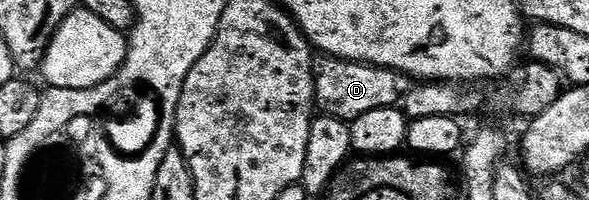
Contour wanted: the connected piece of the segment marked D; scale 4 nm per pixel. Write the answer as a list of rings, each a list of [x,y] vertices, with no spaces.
[[[323,57],[315,69],[315,106],[324,115],[353,120],[373,113],[373,109],[399,107],[413,86],[410,75],[388,67],[373,67],[369,63],[354,63],[348,59]]]

